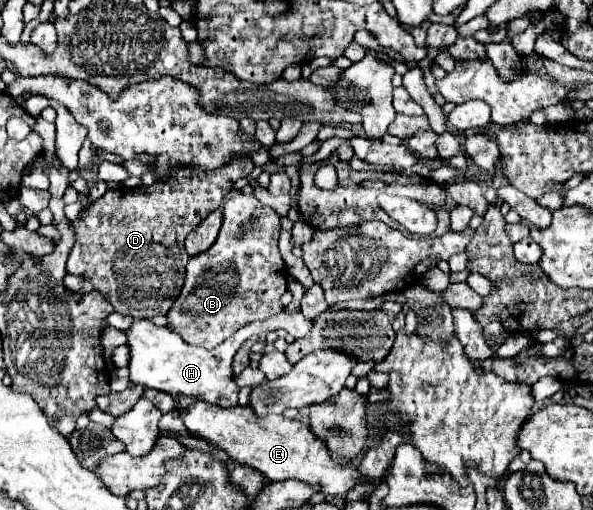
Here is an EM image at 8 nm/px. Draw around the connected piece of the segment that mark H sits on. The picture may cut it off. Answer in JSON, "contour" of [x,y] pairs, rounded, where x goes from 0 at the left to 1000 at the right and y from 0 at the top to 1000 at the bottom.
{"contour":[[[481,606],[476,612],[457,620],[449,627],[433,627],[405,643],[391,663],[378,667],[371,678],[361,686],[344,686],[331,678],[317,678],[304,659],[297,659],[287,643],[280,639],[263,639],[256,627],[223,627],[219,643],[209,647],[216,682],[219,682],[219,749],[223,753],[239,753],[260,765],[273,765],[287,776],[314,773],[314,776],[331,776],[341,780],[354,792],[384,800],[401,792],[401,757],[391,745],[391,702],[405,675],[418,667],[422,659],[433,659],[437,671],[447,671],[454,651],[469,645],[479,645],[496,663],[516,659],[523,651],[526,631],[519,631],[506,612],[503,616],[482,616]]]}

